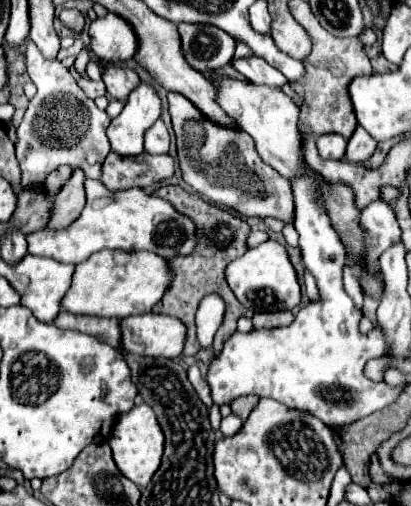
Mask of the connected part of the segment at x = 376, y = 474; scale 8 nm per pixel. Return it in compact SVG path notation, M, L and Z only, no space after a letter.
M375 453L372 454L372 468L369 470L369 474L371 474L371 480L373 482L389 482L389 478L387 478L387 474L383 472L383 468L381 468L381 464L377 462L377 455Z

